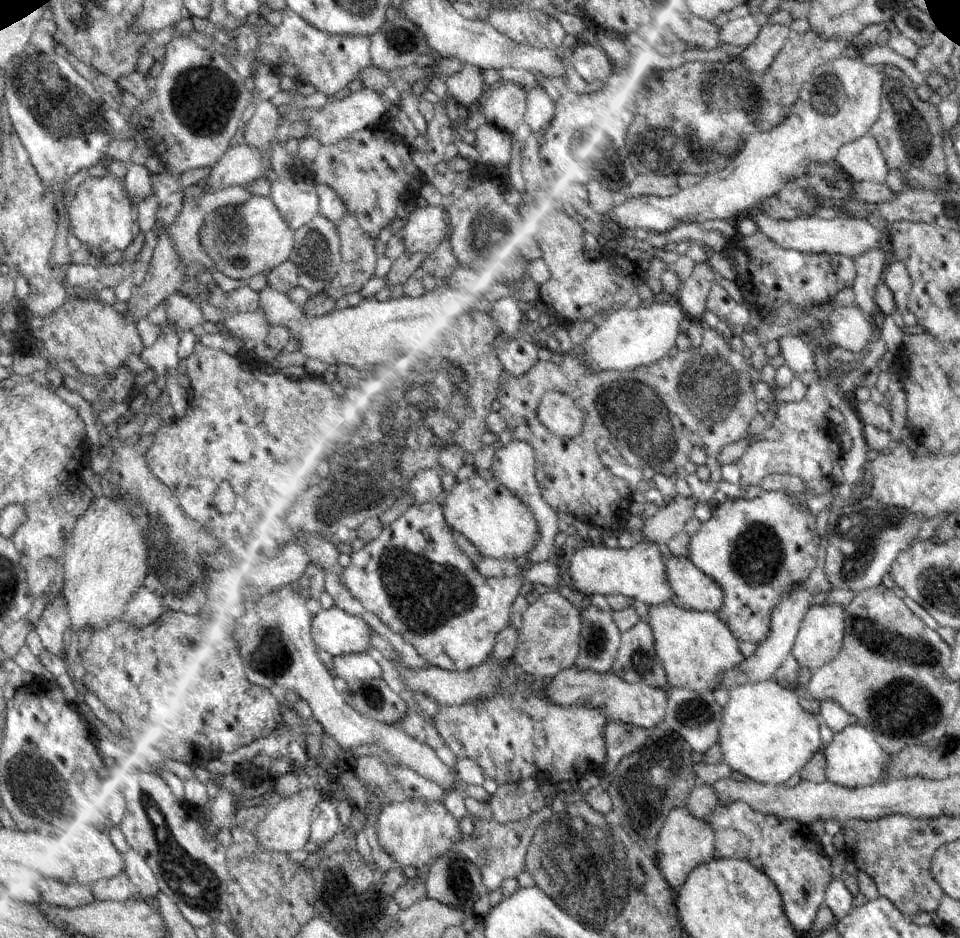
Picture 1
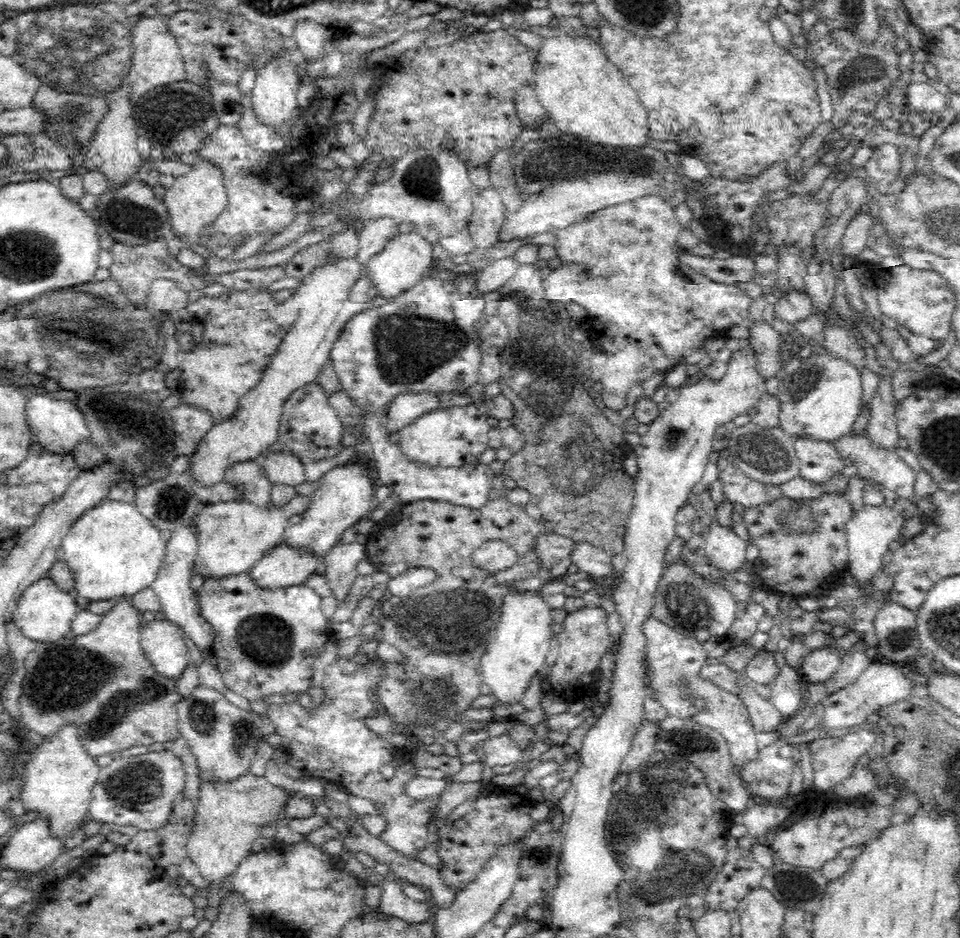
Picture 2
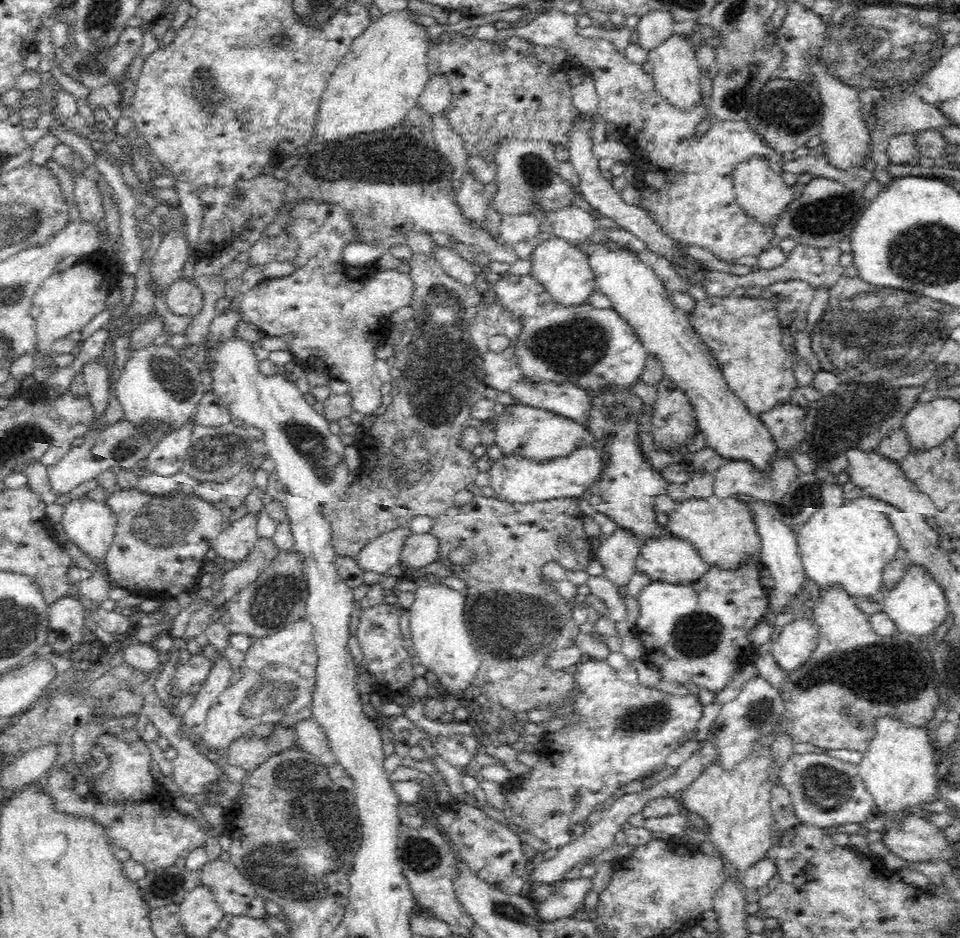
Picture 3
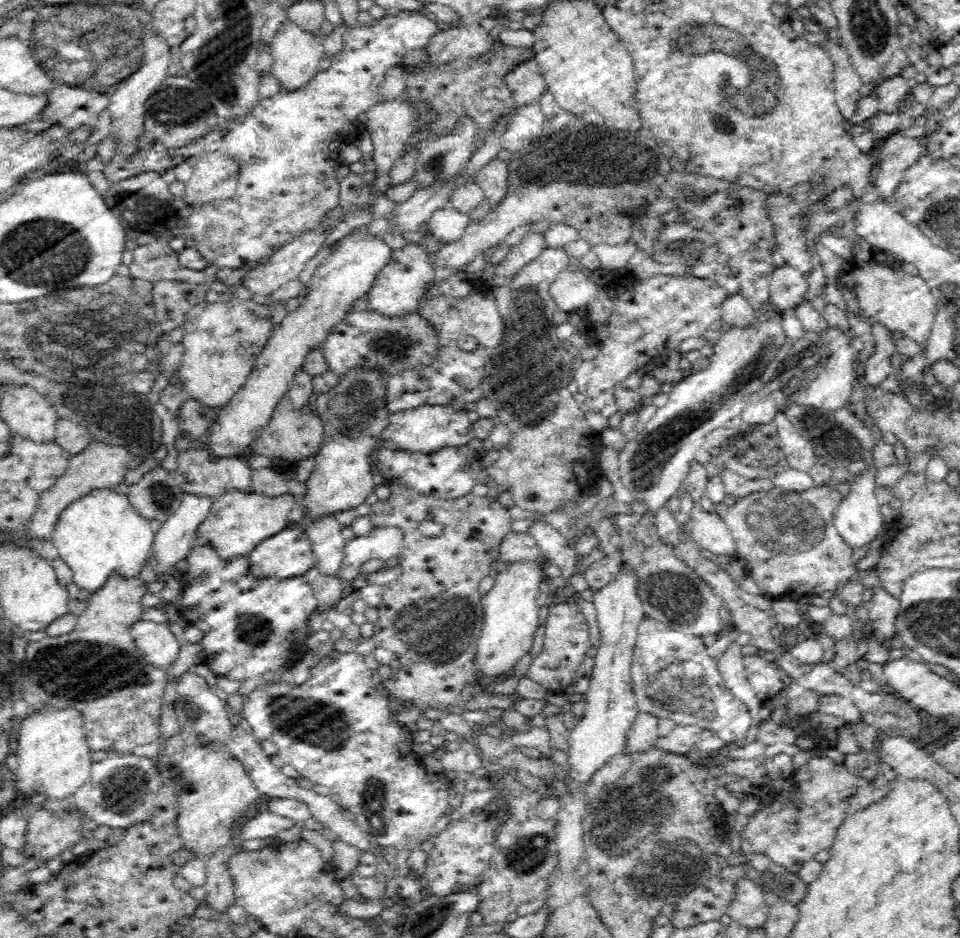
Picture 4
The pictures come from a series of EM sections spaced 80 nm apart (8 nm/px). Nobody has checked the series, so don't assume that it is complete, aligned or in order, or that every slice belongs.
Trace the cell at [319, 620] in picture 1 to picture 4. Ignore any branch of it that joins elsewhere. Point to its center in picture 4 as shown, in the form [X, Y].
[398, 289]

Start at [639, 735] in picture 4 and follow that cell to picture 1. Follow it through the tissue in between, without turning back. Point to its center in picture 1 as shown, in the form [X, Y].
[655, 185]

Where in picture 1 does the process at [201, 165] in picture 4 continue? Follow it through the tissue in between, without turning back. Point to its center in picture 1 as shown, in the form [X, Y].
[417, 833]

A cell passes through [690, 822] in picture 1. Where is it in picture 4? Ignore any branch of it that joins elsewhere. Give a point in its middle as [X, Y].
[26, 412]

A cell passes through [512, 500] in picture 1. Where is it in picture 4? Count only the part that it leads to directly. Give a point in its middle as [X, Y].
[425, 430]

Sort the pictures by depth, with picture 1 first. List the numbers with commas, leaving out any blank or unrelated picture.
1, 2, 3, 4

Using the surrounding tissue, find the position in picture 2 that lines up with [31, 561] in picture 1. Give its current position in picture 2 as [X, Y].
[639, 51]

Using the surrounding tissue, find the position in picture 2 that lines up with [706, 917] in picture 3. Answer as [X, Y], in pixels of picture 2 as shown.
[255, 917]

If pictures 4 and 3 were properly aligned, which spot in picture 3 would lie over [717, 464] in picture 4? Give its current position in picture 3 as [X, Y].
[252, 465]

